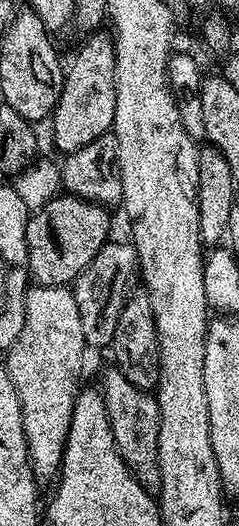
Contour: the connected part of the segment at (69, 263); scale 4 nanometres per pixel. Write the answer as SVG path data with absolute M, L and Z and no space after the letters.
M57 195L51 201L48 201L41 209L35 210L29 216L28 226L26 227L26 247L28 248L28 271L31 280L37 285L63 285L65 287L71 286L76 280L76 276L82 272L83 269L94 259L94 255L98 255L98 251L102 251L102 247L108 244L110 234L108 232L112 229L112 221L108 218L109 210L103 205L95 205L92 201L83 201L80 197L73 197L71 195Z

